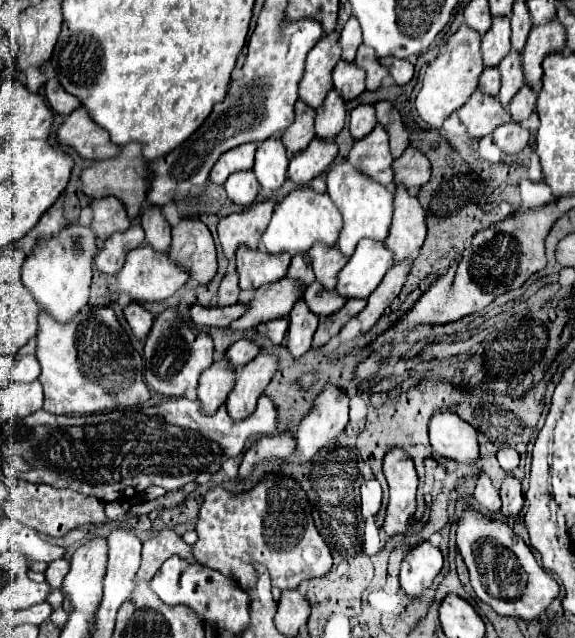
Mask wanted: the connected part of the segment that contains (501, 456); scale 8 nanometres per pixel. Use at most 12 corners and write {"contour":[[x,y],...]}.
{"contour":[[513,447],[499,449],[497,459],[505,471],[519,465],[519,453]]}

